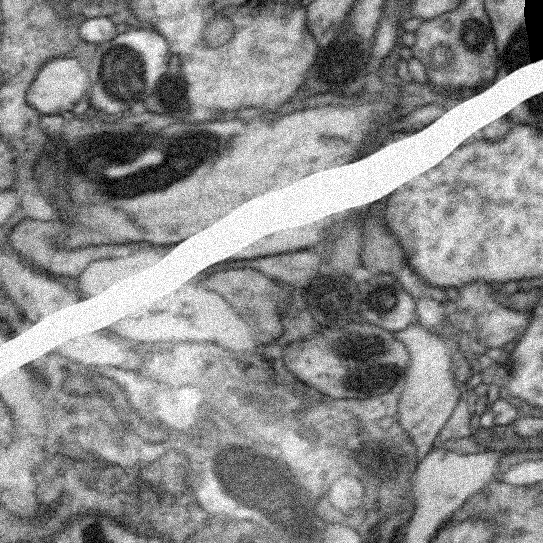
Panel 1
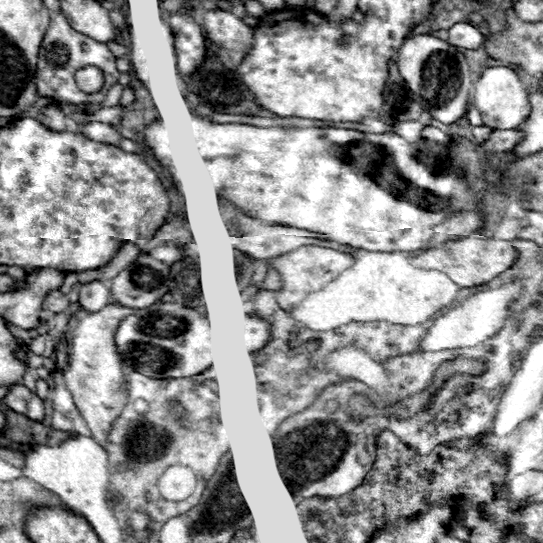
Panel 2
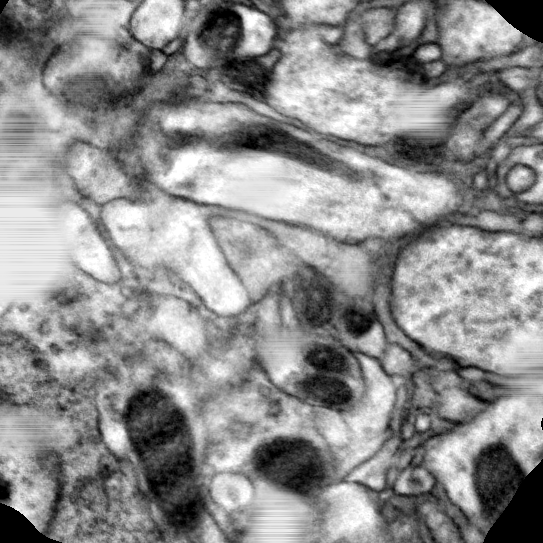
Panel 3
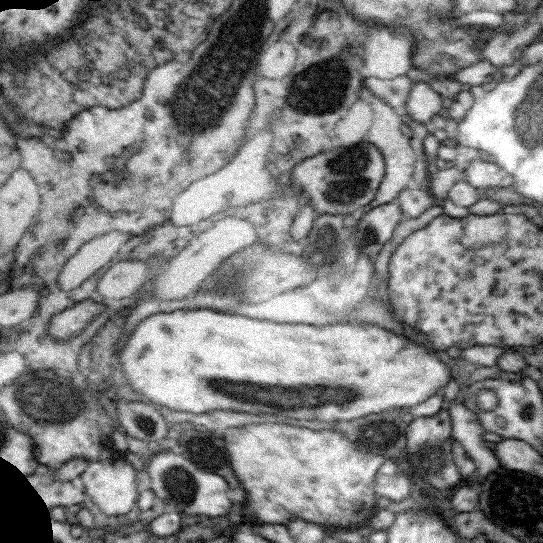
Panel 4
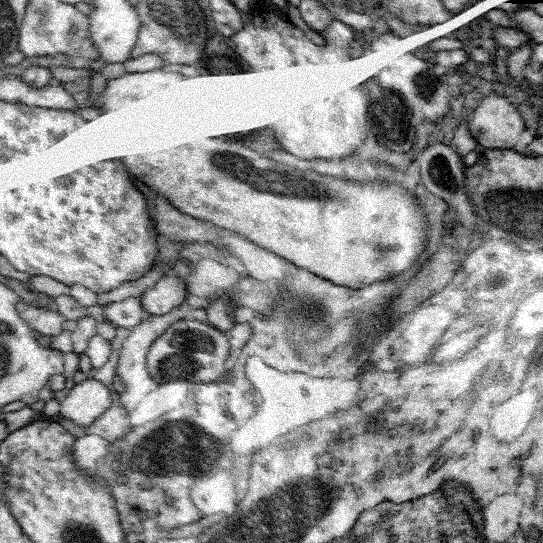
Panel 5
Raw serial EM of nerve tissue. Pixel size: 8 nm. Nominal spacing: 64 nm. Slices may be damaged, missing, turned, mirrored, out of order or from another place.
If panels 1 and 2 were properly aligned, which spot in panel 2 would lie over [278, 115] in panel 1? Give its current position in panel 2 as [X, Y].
[286, 129]

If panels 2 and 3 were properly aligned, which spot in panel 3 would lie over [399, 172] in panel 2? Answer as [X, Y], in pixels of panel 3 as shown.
[217, 129]

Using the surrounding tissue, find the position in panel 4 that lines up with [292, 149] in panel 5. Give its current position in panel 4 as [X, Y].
[306, 429]

